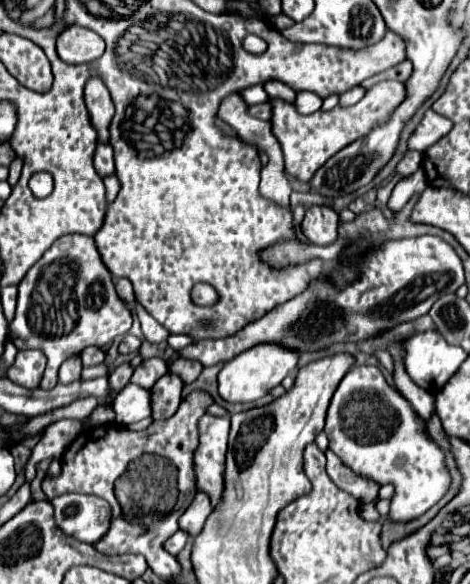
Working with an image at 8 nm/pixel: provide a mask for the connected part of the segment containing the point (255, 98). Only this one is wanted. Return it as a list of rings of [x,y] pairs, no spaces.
[[[260,84],[244,88],[244,90],[240,92],[240,96],[242,96],[242,100],[244,100],[246,104],[260,104],[260,102],[266,102],[266,100],[268,100],[268,94],[266,94],[264,90],[260,90]]]

